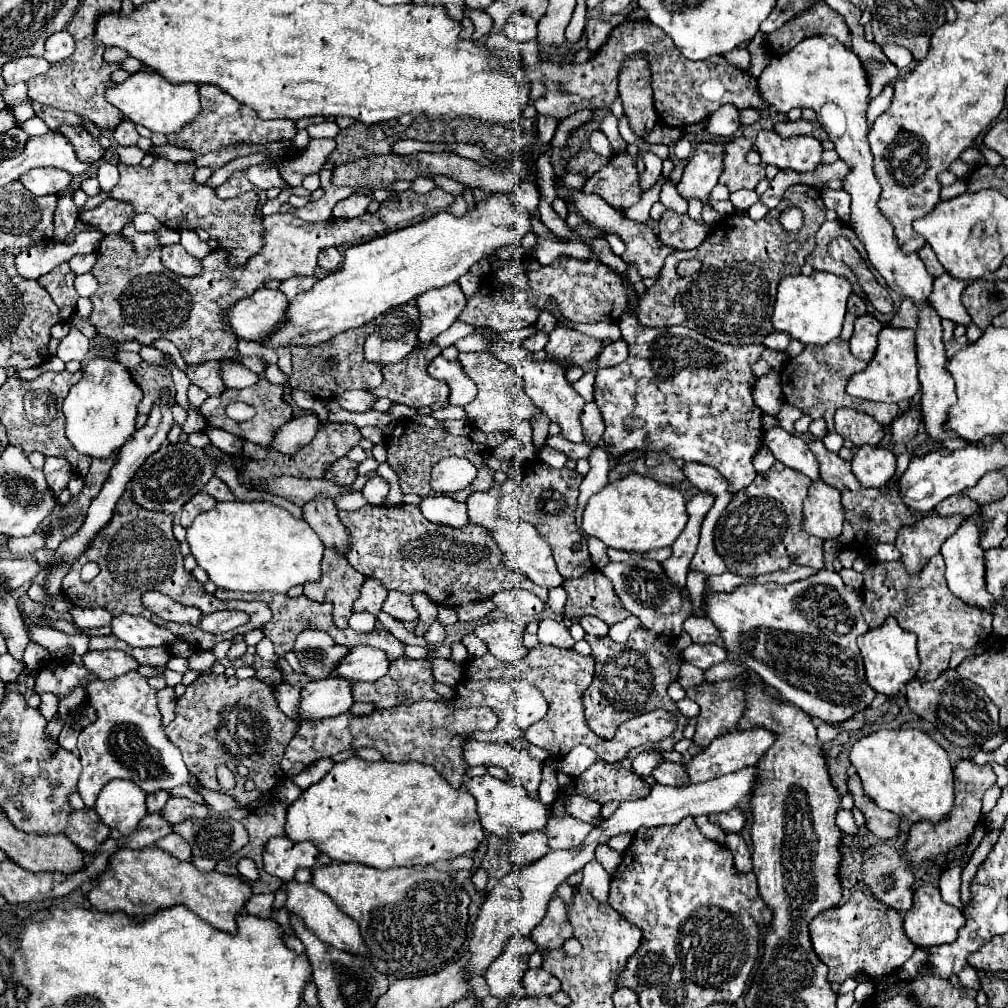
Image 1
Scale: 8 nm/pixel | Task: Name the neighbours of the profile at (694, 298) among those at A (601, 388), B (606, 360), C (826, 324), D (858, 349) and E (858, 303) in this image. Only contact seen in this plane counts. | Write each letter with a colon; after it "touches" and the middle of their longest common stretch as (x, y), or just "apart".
A: touches (693, 329)
B: apart
C: touches (775, 297)
D: apart
E: apart

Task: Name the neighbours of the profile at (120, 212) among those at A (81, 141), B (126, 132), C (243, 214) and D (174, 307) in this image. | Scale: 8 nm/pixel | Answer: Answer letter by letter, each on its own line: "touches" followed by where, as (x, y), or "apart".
A: apart
B: apart
C: touches (113, 199)
D: touches (112, 233)

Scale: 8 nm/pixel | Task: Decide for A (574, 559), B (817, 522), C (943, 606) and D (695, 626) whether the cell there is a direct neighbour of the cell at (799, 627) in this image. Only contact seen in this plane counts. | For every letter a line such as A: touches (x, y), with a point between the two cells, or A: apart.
A: apart
B: apart
C: touches (861, 610)
D: touches (715, 627)

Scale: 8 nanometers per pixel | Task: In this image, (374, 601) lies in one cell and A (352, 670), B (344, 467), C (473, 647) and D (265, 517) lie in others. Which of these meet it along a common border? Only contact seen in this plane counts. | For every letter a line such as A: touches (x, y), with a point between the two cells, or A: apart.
A: apart
B: apart
C: apart
D: apart

